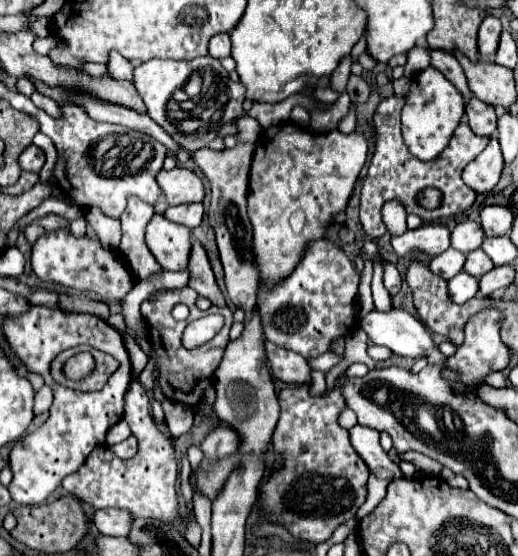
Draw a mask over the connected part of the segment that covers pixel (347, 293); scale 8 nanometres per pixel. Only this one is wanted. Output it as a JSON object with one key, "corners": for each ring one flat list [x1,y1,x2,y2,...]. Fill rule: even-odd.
{"corners":[[325,238,309,244,289,278,285,278,275,290,259,292,257,296,265,338,305,358,317,358,325,350,331,350,331,342,335,338,351,332,353,324,347,322,355,322,353,318,357,318,357,286,359,274,343,248]]}

